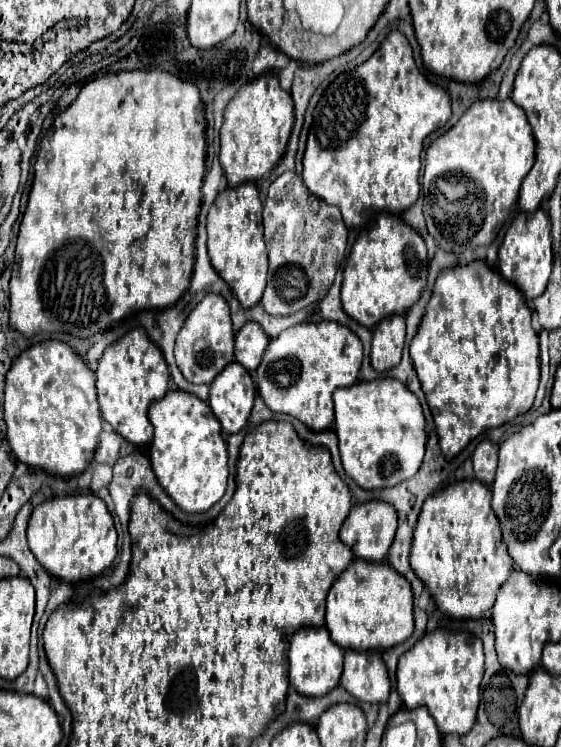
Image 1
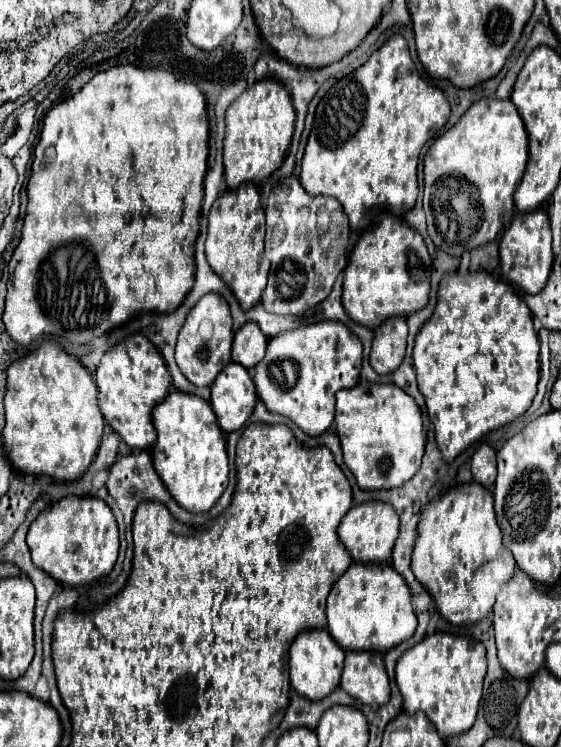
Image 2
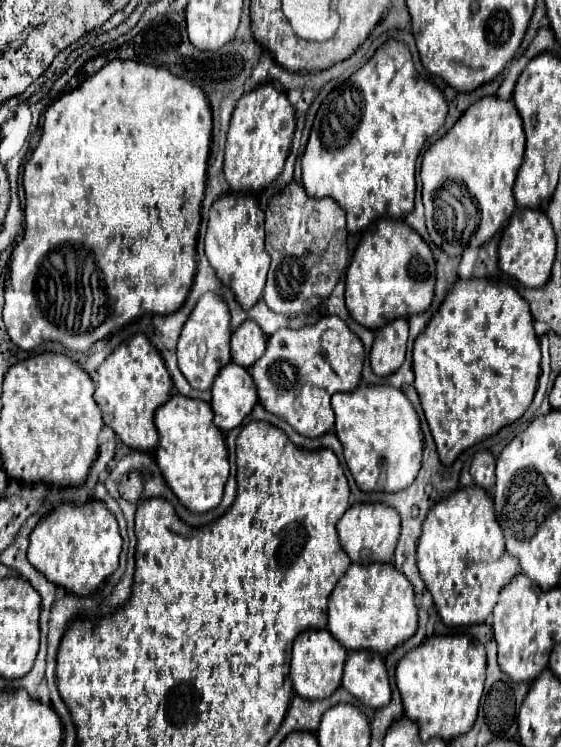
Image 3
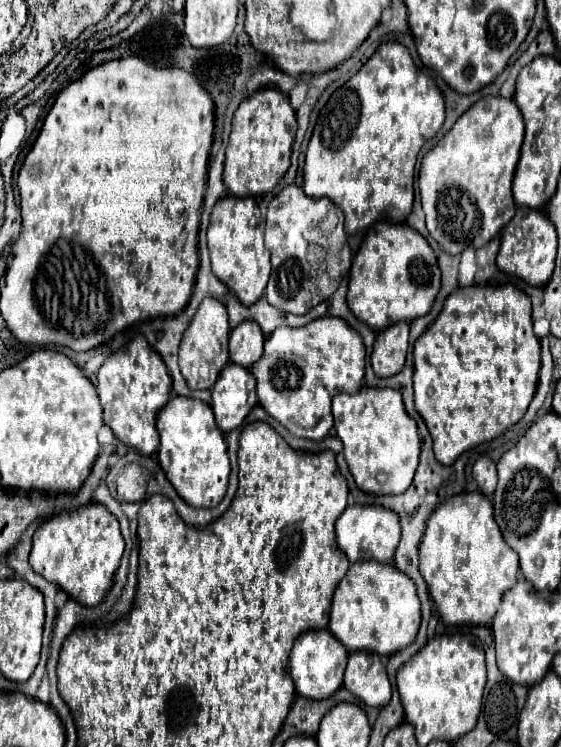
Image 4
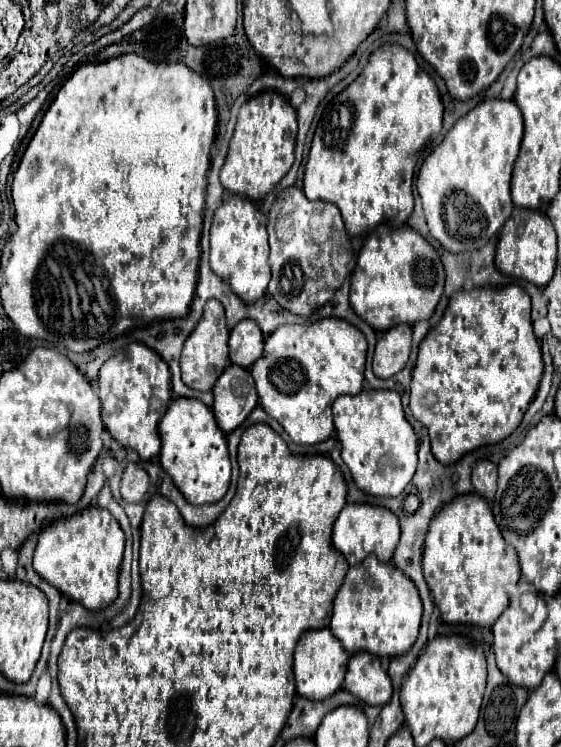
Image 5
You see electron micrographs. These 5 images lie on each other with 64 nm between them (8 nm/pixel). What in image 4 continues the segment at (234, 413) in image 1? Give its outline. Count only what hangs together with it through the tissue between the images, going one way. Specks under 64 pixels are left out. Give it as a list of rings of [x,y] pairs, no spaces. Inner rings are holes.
[[[230,362],[220,372],[212,388],[212,410],[216,416],[216,426],[222,432],[238,428],[256,404],[258,396],[254,376],[250,370]]]

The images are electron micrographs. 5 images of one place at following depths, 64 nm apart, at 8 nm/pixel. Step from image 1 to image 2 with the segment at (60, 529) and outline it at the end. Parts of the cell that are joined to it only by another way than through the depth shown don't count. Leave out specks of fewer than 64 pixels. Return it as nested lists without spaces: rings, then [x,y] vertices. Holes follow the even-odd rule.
[[[68,496],[44,508],[26,536],[32,562],[66,586],[90,584],[114,568],[118,558],[118,526],[104,500]]]

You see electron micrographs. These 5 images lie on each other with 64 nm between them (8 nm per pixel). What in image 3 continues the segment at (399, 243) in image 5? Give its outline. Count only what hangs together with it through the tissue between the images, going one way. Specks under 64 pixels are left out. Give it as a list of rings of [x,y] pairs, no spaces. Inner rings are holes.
[[[378,220],[368,228],[346,270],[346,308],[366,328],[378,330],[388,320],[424,312],[434,296],[434,258],[430,246],[404,220]]]

